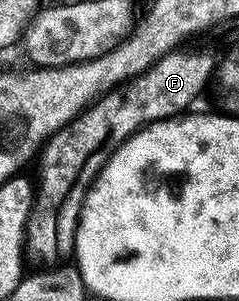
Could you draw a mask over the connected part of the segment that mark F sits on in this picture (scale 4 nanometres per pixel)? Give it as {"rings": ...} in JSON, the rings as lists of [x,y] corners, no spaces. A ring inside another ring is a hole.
{"rings":[[[174,49],[170,51],[169,54],[163,56],[158,63],[152,63],[152,65],[150,65],[142,75],[136,75],[133,79],[126,79],[125,82],[117,84],[113,90],[106,91],[100,97],[94,99],[93,102],[81,112],[81,114],[75,116],[74,119],[72,119],[72,121],[63,129],[59,129],[55,132],[55,134],[49,138],[48,143],[41,148],[39,152],[39,162],[36,164],[36,167],[38,167],[37,181],[35,179],[35,190],[33,192],[33,207],[30,208],[29,219],[25,222],[25,243],[27,244],[28,250],[30,247],[30,249],[33,250],[43,262],[45,262],[45,265],[60,264],[62,261],[68,260],[65,259],[68,255],[70,258],[70,256],[74,254],[73,238],[77,235],[77,219],[81,216],[81,202],[85,199],[85,192],[88,191],[90,182],[99,167],[99,158],[97,159],[97,155],[101,155],[100,157],[108,156],[115,148],[117,148],[117,146],[119,146],[119,144],[125,142],[126,139],[130,139],[133,134],[141,130],[142,127],[147,126],[149,123],[158,123],[161,119],[171,119],[180,116],[182,113],[188,112],[190,108],[192,108],[189,106],[191,106],[192,103],[204,93],[204,91],[207,91],[207,88],[210,86],[211,80],[215,74],[215,58],[213,59],[212,53],[209,51],[181,50],[183,49]]]}

